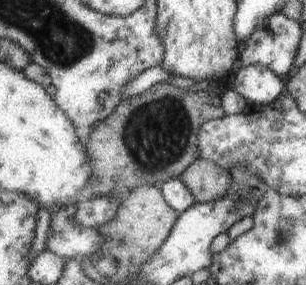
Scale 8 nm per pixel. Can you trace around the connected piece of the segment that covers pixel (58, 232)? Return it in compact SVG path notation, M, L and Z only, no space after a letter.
M67 206L66 208L59 208L52 213L52 223L50 225L49 233L47 233L46 248L47 250L58 253L65 261L70 259L81 260L87 256L94 256L95 252L102 248L102 235L97 228L90 228L76 222L74 216L76 215L78 206Z

